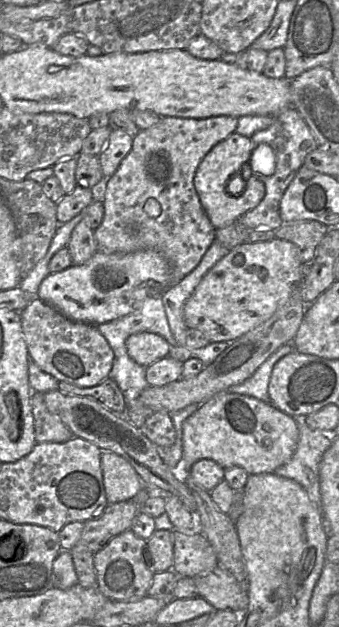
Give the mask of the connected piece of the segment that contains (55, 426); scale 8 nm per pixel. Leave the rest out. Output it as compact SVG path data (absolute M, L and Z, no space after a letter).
M32 392L31 406L37 443L62 443L75 437L57 416L48 411L43 393Z

